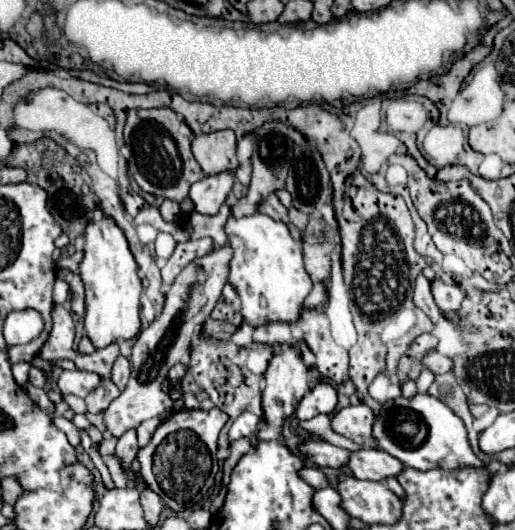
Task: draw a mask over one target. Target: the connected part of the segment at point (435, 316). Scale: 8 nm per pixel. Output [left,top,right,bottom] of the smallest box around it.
[414,275,442,325]

